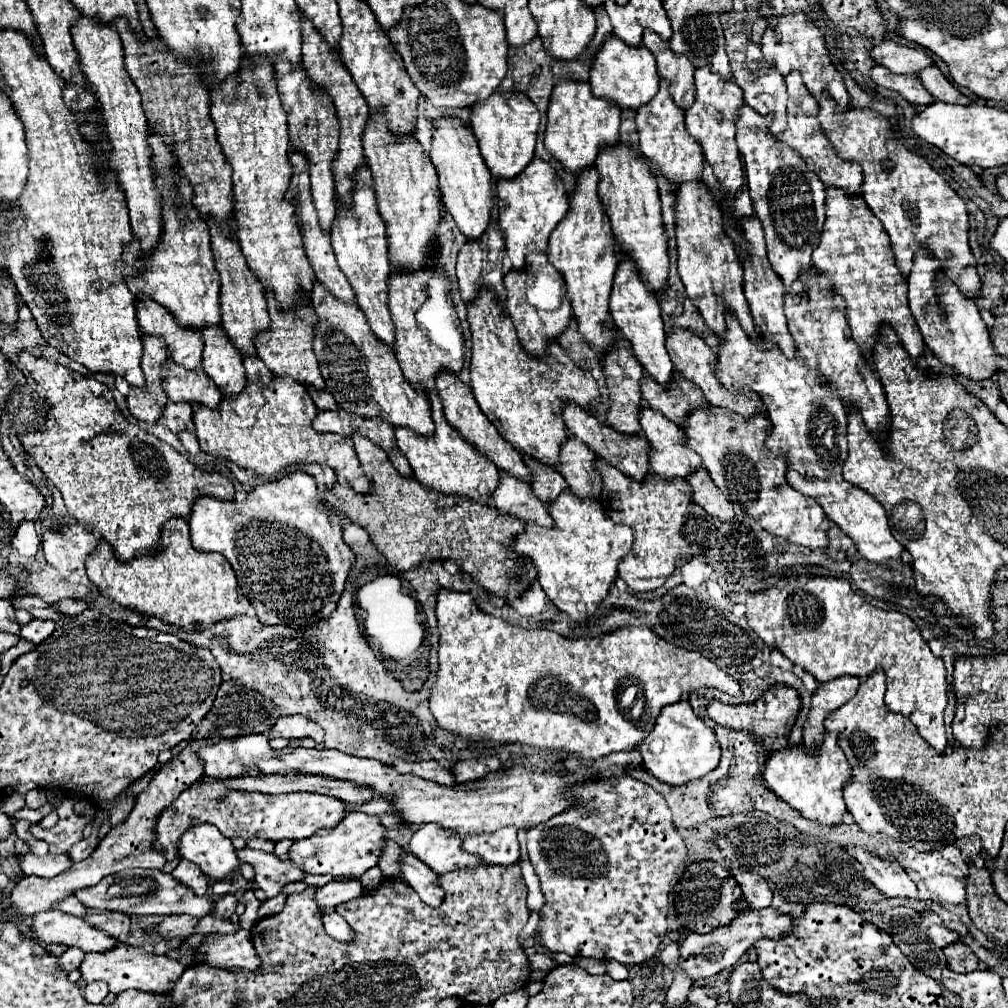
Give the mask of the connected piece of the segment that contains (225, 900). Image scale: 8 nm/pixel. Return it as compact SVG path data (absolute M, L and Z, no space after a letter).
M229 893L229 895L223 895L221 899L215 901L215 907L209 915L217 917L217 919L229 919L235 913L235 907L237 907L237 899L233 893Z

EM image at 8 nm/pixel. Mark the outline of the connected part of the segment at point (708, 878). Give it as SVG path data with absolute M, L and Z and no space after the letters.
M689 855L689 865L681 879L675 883L675 913L677 923L685 931L693 933L711 933L715 927L729 925L737 915L739 909L735 907L741 901L743 893L739 883L723 865L715 865L715 861L693 861Z

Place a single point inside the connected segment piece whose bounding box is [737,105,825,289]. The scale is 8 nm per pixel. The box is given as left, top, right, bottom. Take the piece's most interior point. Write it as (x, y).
(790, 202)

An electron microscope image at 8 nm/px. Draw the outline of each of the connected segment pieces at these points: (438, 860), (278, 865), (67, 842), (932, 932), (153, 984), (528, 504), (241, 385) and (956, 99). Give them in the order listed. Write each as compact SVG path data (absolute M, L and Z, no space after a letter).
M431 823L419 827L413 833L409 851L439 875L463 867L475 867L481 863L479 857L471 857L471 853L465 853L461 849L459 837Z
M249 847L237 851L239 859L253 865L255 869L255 881L261 887L261 891L267 897L275 897L281 893L285 883L291 881L301 881L303 871L297 865L291 865L291 861L281 861L273 853L263 853L263 851L253 851Z
M63 799L57 805L56 811L59 821L51 829L41 829L41 839L49 843L49 853L67 853L77 841L83 837L83 827L91 823L93 819L75 815L74 802L71 799Z
M933 925L933 927L929 927L929 931L927 931L927 939L929 939L929 943L933 943L935 947L945 947L945 945L949 945L949 943L955 943L957 939L959 939L959 935L955 933L955 931L951 931L951 929L947 929L947 927L937 927L937 925Z
M115 945L113 949L101 951L101 953L85 953L83 963L79 965L81 971L81 981L91 983L91 981L105 981L109 985L111 993L121 993L127 989L139 989L139 991L151 991L151 993L167 993L173 989L175 981L181 977L185 967L167 955L159 957L153 953L147 953L145 949L131 947L131 945Z
M501 471L499 489L495 489L495 507L499 513L511 515L525 523L533 521L547 529L551 529L551 525L555 525L547 507L535 497L535 493L531 493L531 485L527 485L525 481L519 481L503 471Z
M223 329L219 333L207 333L203 341L203 371L213 379L223 397L239 395L247 385L243 357L235 353L227 335L223 335Z
M929 65L925 69L921 69L917 73L919 81L923 83L923 87L937 99L937 101L943 101L943 103L969 103L969 99L965 95L961 95L949 81L947 77L939 71L939 67L935 65Z

